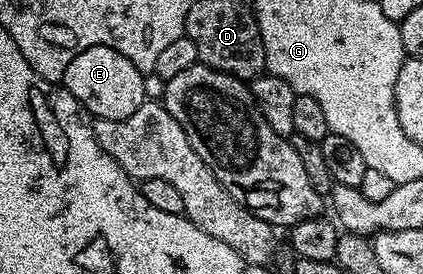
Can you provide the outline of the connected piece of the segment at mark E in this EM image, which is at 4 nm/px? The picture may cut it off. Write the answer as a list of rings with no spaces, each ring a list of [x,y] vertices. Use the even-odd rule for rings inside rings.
[[[92,45],[70,60],[63,73],[62,85],[68,90],[91,117],[120,120],[133,115],[146,101],[143,71],[134,67],[126,56],[106,45]]]

